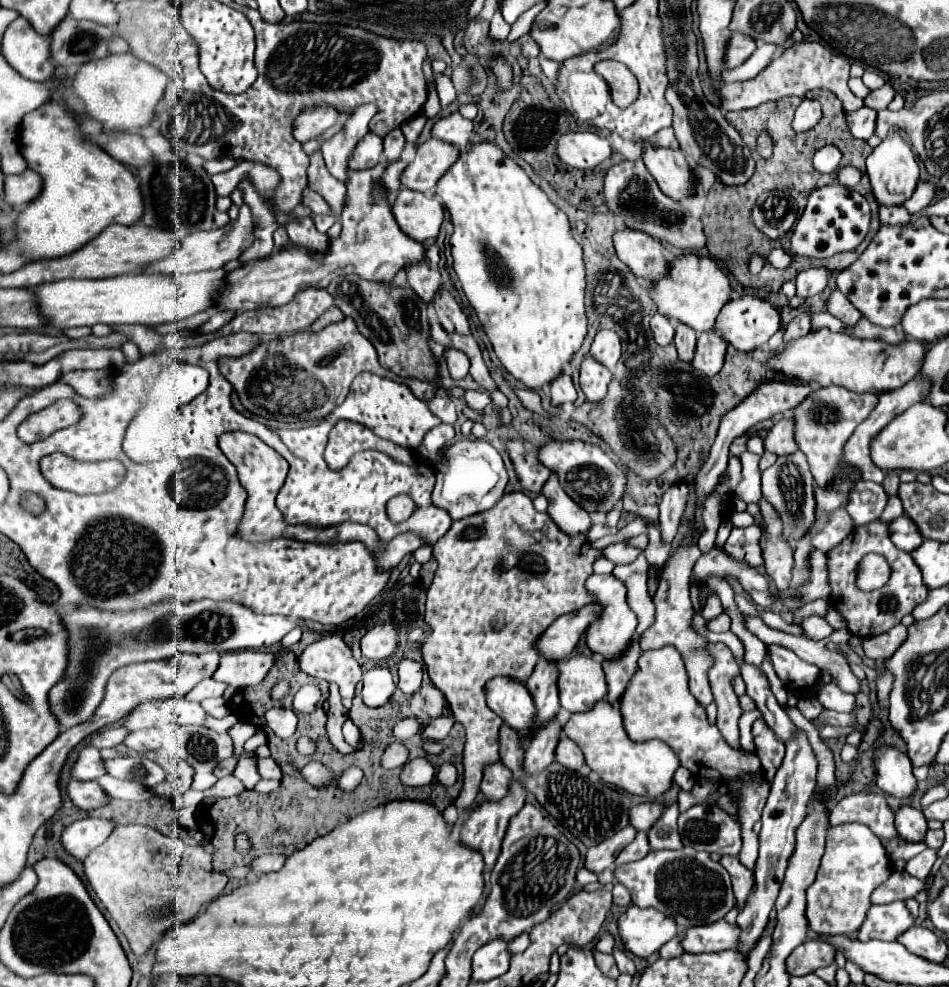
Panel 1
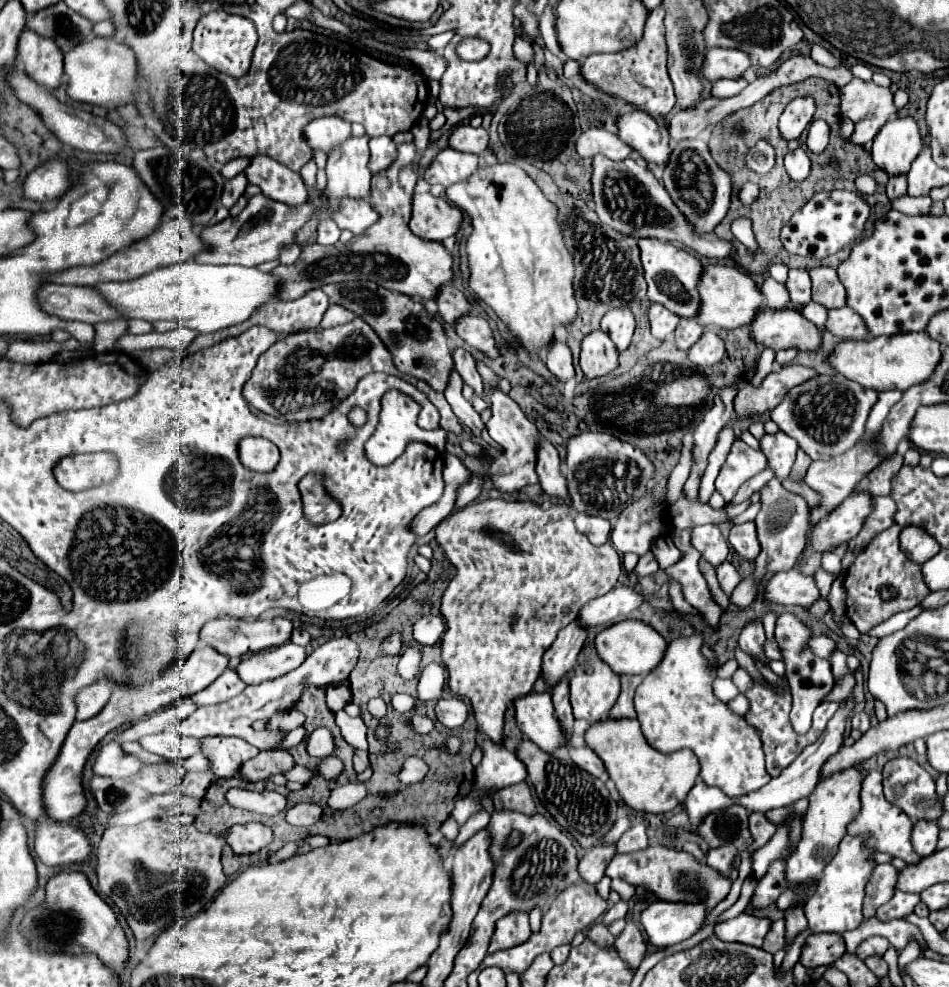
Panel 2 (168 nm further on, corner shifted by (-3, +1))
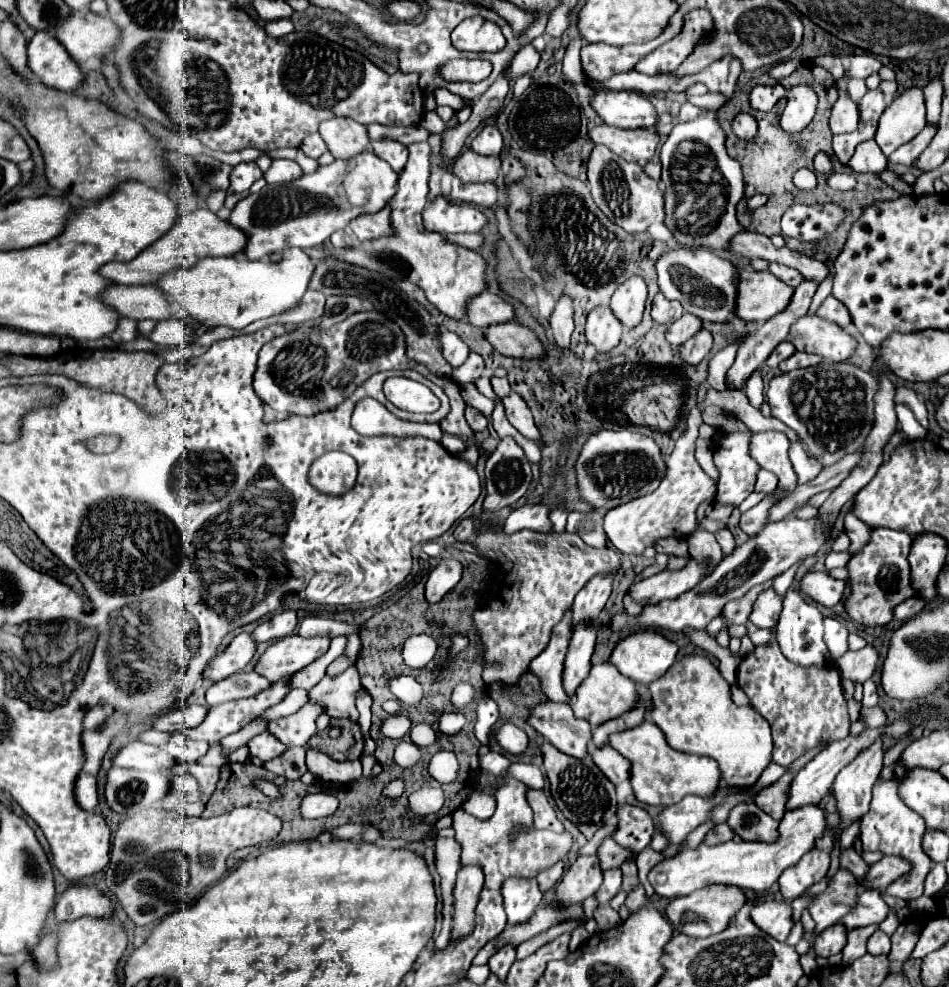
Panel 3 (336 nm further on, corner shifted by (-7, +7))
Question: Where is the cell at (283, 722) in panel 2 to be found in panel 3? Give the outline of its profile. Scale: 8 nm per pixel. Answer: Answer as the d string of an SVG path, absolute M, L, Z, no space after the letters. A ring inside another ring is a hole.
M349 666L341 676L325 676L313 690L309 690L307 704L321 706L331 718L347 718L351 722L359 720L355 708L355 696L361 690L359 674L355 666Z

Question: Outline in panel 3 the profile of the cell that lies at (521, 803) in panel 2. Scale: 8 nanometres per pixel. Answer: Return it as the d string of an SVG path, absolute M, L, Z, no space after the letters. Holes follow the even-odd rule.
M529 790L529 806L533 808L533 824L537 830L553 830L553 832L563 832L563 824L557 820L555 810L551 808L551 804L547 802L545 794L541 790Z

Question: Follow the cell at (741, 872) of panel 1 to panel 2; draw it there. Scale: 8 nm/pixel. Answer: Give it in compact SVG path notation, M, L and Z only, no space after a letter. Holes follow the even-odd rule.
M719 846L719 848L711 848L705 856L707 866L711 866L713 870L717 870L719 874L729 874L731 872L731 862L735 858L737 850L733 850L733 846Z

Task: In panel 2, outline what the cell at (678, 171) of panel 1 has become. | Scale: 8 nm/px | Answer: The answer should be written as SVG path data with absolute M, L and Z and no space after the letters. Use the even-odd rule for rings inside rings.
M631 108L629 112L619 114L615 126L617 136L625 144L633 146L647 162L657 162L663 166L669 160L671 154L669 132L645 110Z

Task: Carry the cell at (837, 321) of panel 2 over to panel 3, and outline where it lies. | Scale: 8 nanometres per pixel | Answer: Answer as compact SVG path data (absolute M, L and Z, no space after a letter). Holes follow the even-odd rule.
M833 294L825 298L825 302L821 304L821 308L817 310L817 316L821 316L823 320L829 320L829 322L835 322L841 328L847 328L851 324L849 310L845 308L845 304L837 302L837 298Z

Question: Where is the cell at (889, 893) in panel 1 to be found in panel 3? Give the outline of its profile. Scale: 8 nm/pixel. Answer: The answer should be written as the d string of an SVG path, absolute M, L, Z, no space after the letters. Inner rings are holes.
M849 848L849 850L845 850L843 854L841 854L841 866L843 868L847 868L847 870L851 870L857 878L861 878L861 880L865 880L867 878L867 874L869 874L869 864L861 858L861 854L857 852L857 850L853 850L853 848Z

